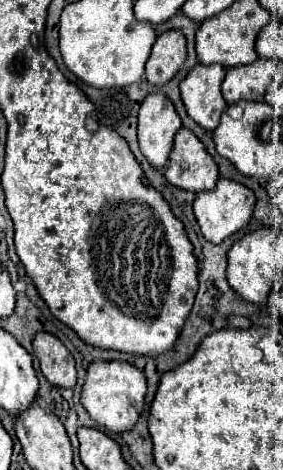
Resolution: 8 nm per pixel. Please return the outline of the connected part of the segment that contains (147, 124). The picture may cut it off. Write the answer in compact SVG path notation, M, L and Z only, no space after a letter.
M150 93L138 111L138 143L146 159L164 169L176 131L182 127L174 103L164 93Z

